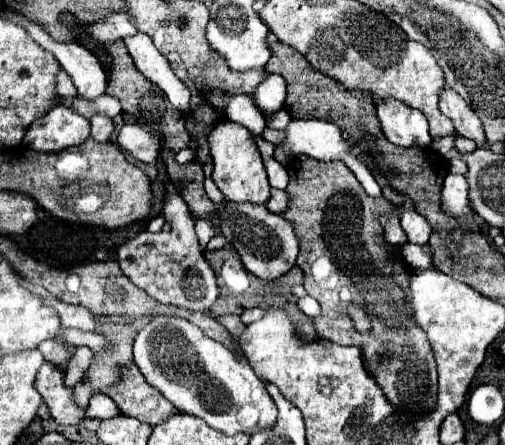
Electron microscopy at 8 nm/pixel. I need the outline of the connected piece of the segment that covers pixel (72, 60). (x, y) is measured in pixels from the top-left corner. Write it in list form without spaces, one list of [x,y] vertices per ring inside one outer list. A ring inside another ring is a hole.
[[[28,20],[25,29],[33,40],[36,40],[42,48],[52,52],[60,66],[72,76],[76,90],[80,96],[96,98],[104,94],[106,90],[106,74],[96,60],[94,54],[90,54],[80,44],[58,44],[51,36],[33,20]]]

